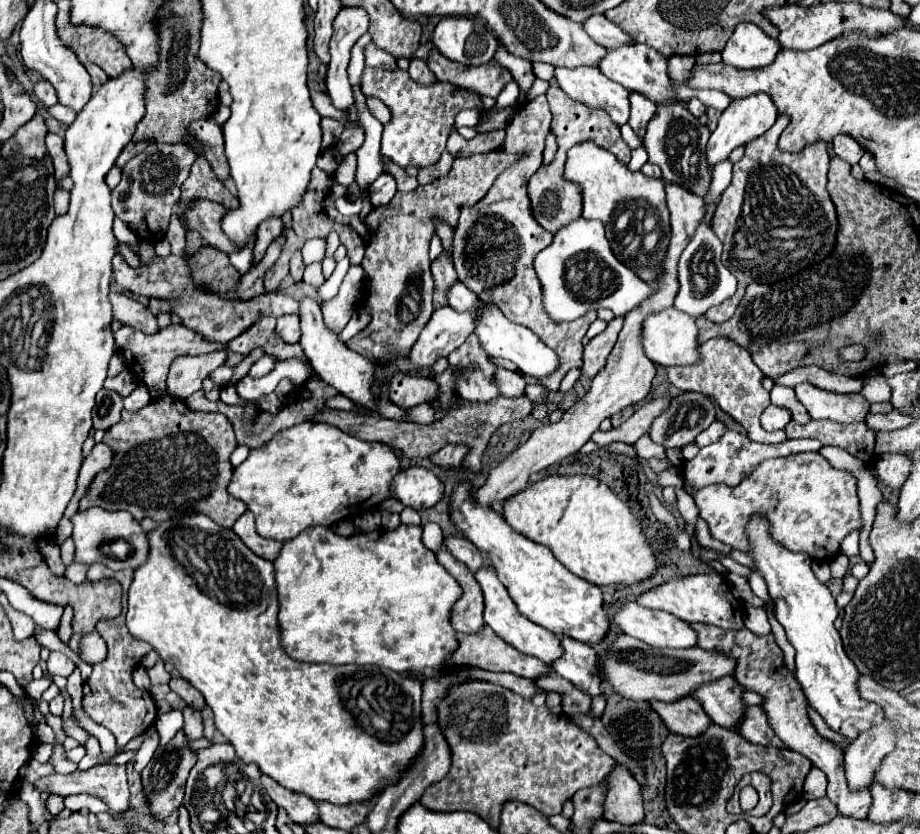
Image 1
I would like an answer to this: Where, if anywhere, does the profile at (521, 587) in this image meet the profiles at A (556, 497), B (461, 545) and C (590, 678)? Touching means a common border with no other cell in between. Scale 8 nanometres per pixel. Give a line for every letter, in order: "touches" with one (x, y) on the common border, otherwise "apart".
A: touches (551, 550)
B: touches (478, 549)
C: touches (576, 640)

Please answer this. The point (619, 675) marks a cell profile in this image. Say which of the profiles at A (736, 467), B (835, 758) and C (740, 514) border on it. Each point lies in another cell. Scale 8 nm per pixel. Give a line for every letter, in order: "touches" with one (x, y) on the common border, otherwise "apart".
A: apart
B: touches (723, 654)
C: apart

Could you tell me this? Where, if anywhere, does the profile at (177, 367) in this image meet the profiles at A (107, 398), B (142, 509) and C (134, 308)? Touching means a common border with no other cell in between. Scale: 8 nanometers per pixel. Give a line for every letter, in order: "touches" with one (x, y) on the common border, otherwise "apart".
A: apart
B: touches (175, 396)
C: apart

